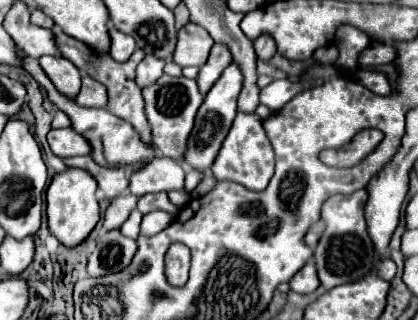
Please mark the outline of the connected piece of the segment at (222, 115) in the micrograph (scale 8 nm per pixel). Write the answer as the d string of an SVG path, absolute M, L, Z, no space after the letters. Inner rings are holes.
M230 64L224 70L224 74L216 80L210 94L204 96L204 102L198 108L196 122L188 136L188 144L186 144L186 152L184 152L184 162L190 168L194 168L198 172L208 172L210 164L214 164L214 156L218 156L218 148L222 146L222 140L226 138L226 132L230 130L230 124L236 116L236 98L240 94L240 88L242 88L242 74L236 64Z

